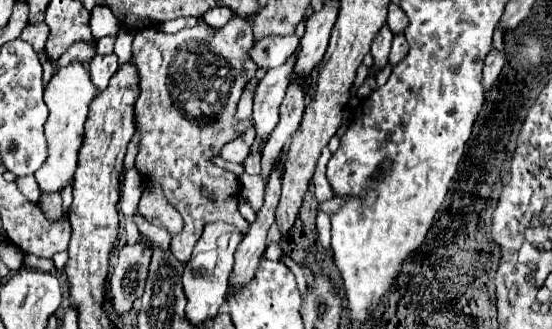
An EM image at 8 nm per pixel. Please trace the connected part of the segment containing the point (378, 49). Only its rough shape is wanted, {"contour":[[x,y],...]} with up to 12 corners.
{"contour":[[385,27],[371,43],[375,71],[387,67],[393,37]]}

